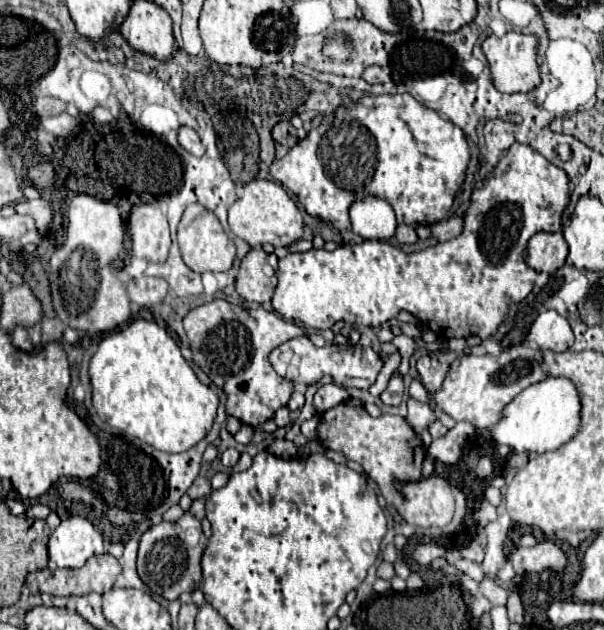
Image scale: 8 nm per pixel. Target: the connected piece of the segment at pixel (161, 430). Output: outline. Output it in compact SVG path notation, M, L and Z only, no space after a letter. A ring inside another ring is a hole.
M136 319L130 325L106 335L98 351L90 359L90 385L92 385L92 405L98 417L110 427L124 429L114 431L104 423L90 423L90 429L100 429L110 435L120 435L124 439L136 439L136 447L144 441L156 451L182 453L204 439L214 423L218 397L216 393L202 385L194 375L192 367L180 355L180 347L154 321Z

